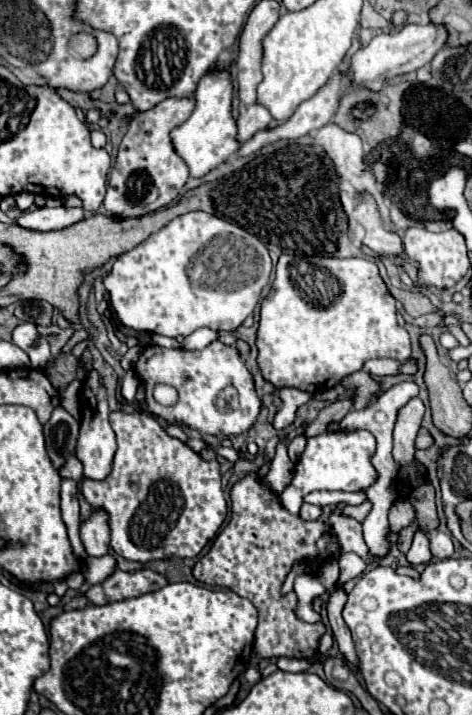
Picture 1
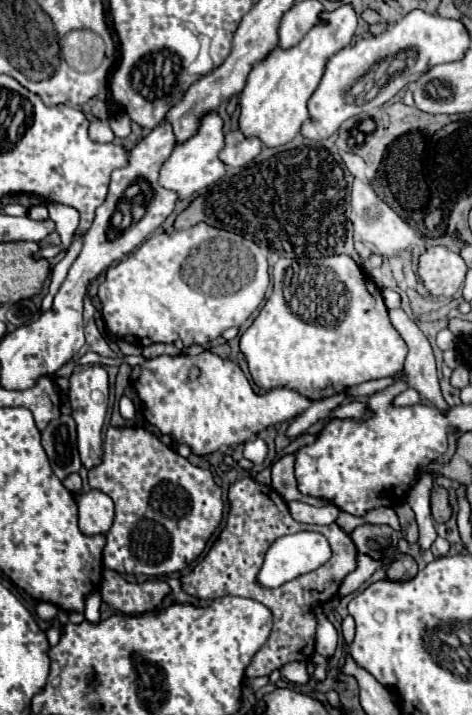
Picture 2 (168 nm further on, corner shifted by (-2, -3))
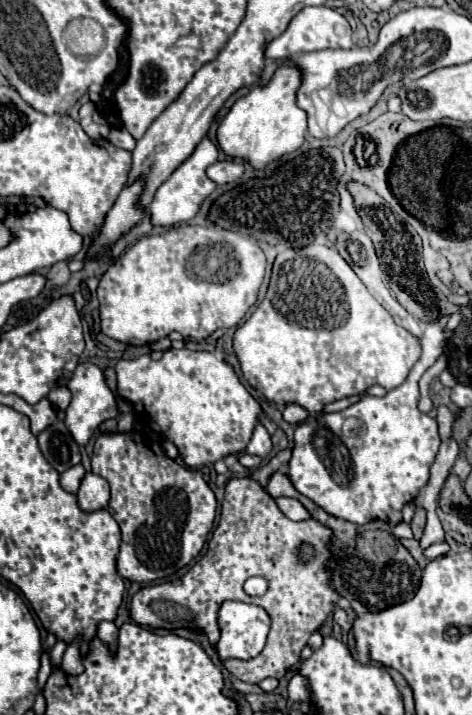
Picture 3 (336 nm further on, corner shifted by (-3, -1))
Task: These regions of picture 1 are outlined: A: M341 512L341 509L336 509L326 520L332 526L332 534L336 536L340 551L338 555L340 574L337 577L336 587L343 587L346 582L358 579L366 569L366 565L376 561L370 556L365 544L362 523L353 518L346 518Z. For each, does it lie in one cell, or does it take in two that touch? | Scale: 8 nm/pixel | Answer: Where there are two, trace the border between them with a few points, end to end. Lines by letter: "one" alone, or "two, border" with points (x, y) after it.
A: two, border (340, 553), (356, 553), (366, 564)

